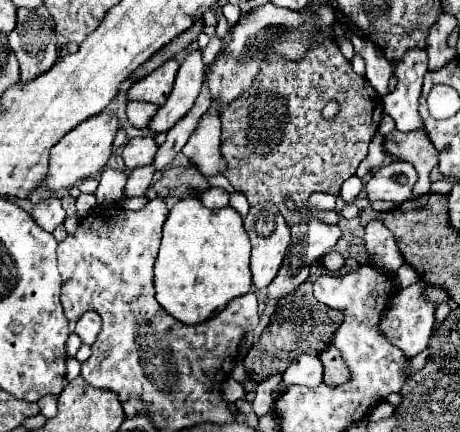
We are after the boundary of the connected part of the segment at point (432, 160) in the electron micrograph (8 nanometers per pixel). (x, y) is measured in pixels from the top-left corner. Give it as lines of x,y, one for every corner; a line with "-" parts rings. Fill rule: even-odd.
398,132
384,136
384,152
394,160
410,162
418,170
418,182
414,186
414,196
422,196
430,192
430,170
438,164
438,152
434,144
428,140
426,132

